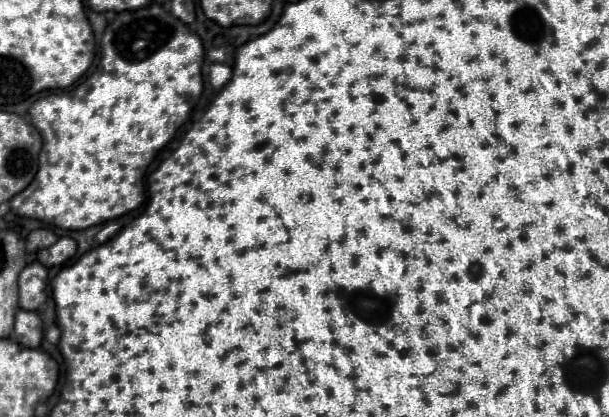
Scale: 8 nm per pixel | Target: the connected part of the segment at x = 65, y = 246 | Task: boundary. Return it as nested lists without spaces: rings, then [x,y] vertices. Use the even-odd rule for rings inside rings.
[[[63,236],[59,238],[53,246],[45,248],[45,250],[39,250],[37,252],[37,260],[45,266],[59,266],[63,264],[67,258],[71,258],[77,250],[77,242],[69,236]]]

